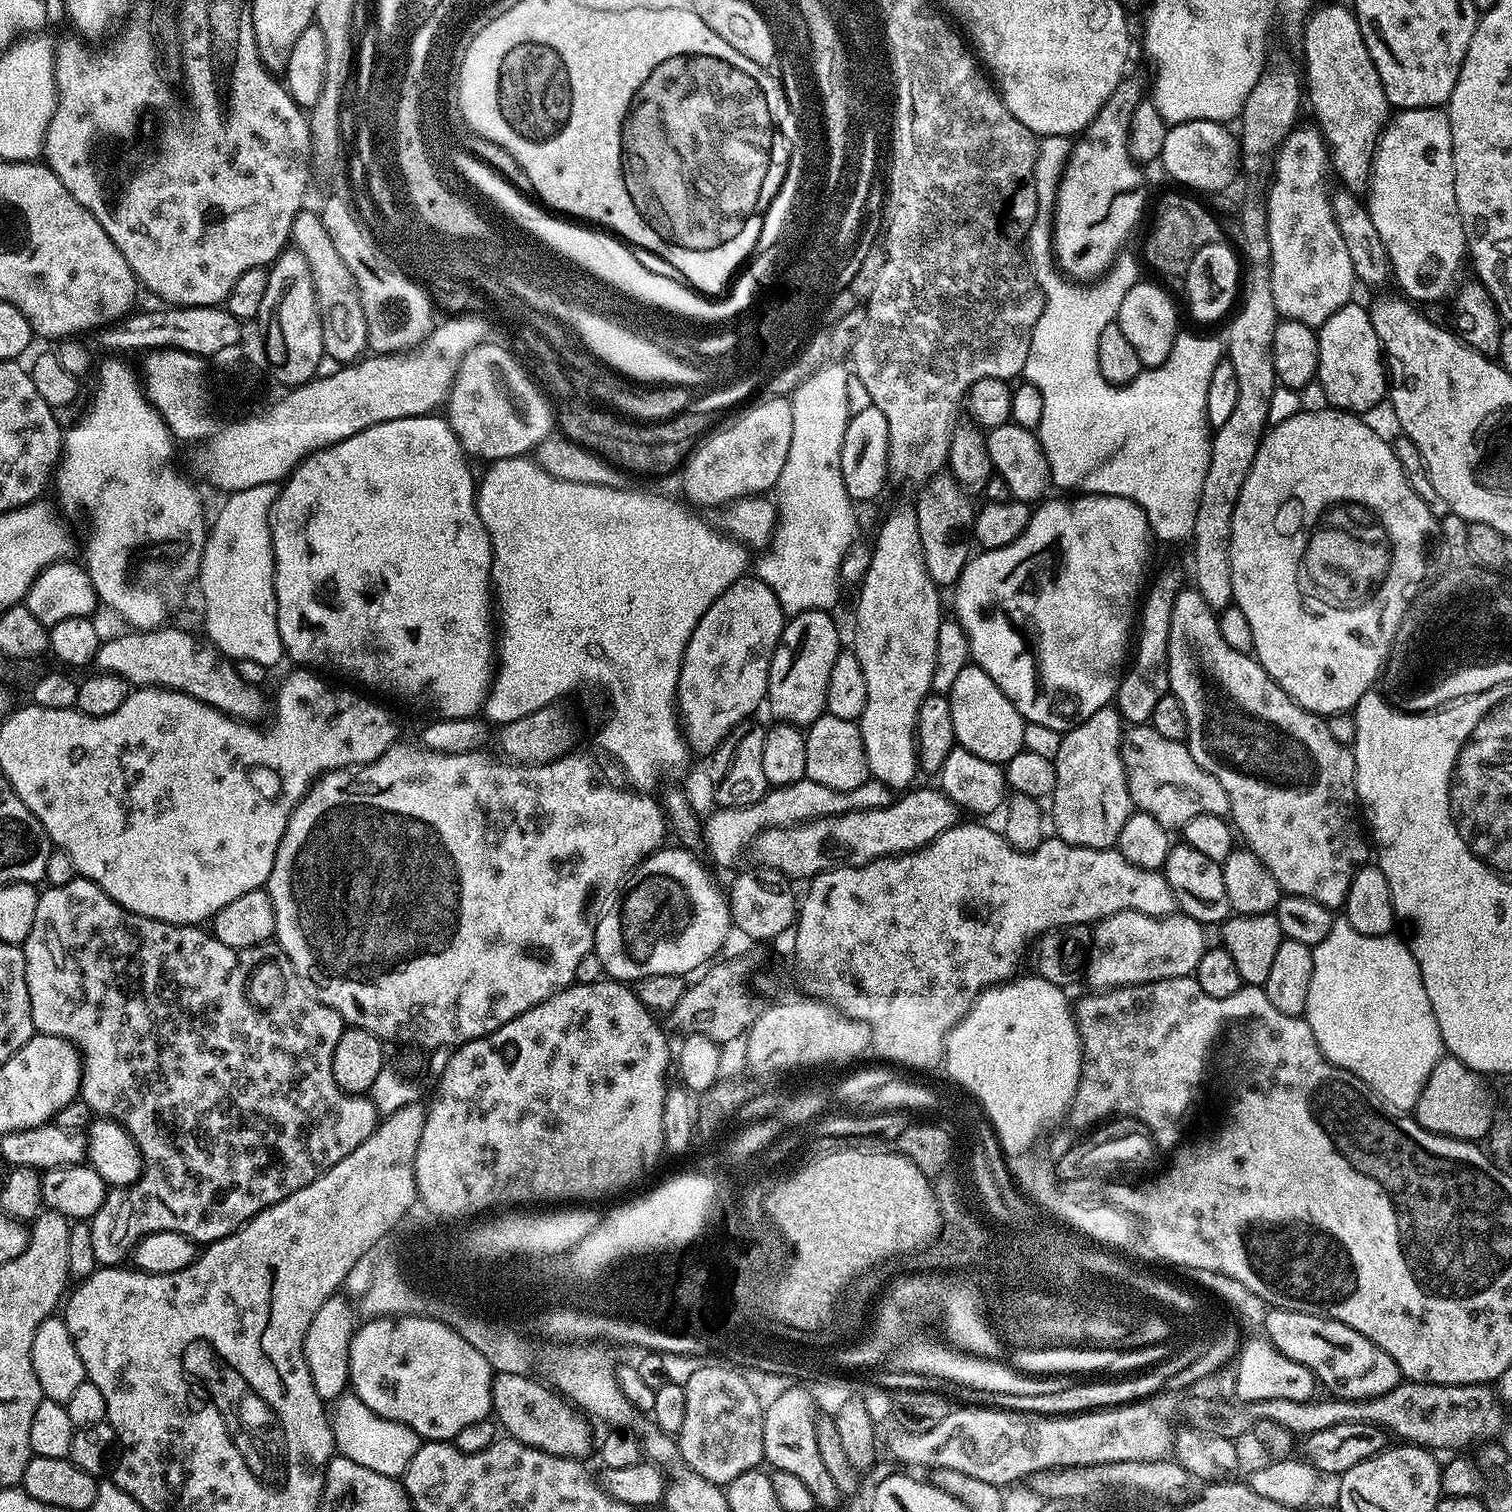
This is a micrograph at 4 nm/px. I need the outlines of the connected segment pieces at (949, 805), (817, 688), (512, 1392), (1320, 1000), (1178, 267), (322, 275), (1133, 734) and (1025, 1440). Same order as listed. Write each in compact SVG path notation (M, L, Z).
M939 787L916 788L893 799L890 806L847 812L802 824L767 828L754 837L754 849L765 868L773 868L793 881L807 881L819 872L829 872L844 865L868 864L885 856L902 856L924 848L948 828L958 823L958 809Z
M827 611L803 612L791 617L784 625L784 633L780 636L780 644L776 653L772 655L772 665L768 675L768 695L766 708L776 715L777 721L797 726L812 724L817 718L826 712L826 686L830 686L830 670L834 666L834 658L842 650L840 644L840 632L836 624L831 620Z
M495 1373L492 1377L492 1412L494 1420L509 1437L531 1448L542 1450L546 1454L584 1458L588 1451L593 1451L592 1432L588 1429L589 1421L559 1392L547 1383L539 1384L531 1375Z
M1336 918L1332 921L1330 934L1326 934L1326 938L1322 938L1322 942L1318 942L1312 948L1312 961L1314 970L1310 974L1310 994L1306 994L1304 1016L1322 1054L1334 1066L1338 1066L1342 1070L1350 1070L1350 1074L1362 1078L1362 1082L1366 1082L1366 1086L1374 1089L1397 1112L1411 1113L1418 1102L1418 1094L1422 1094L1422 1086L1426 1086L1426 1078L1430 1078L1430 1070L1434 1070L1434 1066L1440 1061L1441 1056L1445 1055L1445 1051L1442 1034L1438 1030L1438 1018L1434 1018L1430 998L1426 998L1426 986L1422 986L1422 970L1418 970L1418 962L1414 958L1414 954L1410 954L1407 943L1401 937L1399 940L1396 934L1386 936L1358 934L1358 930L1354 930L1354 926L1350 926L1347 920Z
M1168 192L1156 204L1156 213L1152 216L1152 225L1148 228L1148 237L1144 240L1145 265L1149 264L1156 272L1164 276L1183 277L1190 262L1202 246L1219 244L1225 239L1224 232L1215 215L1203 203L1201 205L1192 196L1183 196L1180 192Z
M313 218L310 224L304 224L304 228L310 228L304 236L308 236L308 266L316 291L316 305L320 319L327 325L322 330L325 357L341 362L359 361L368 348L368 335L366 316L362 314L362 302L354 278L338 250L334 250L334 242L324 234L319 219Z
M1132 726L1123 733L1120 758L1133 805L1158 818L1162 827L1183 829L1184 824L1190 822L1190 818L1198 818L1198 814L1229 815L1226 790L1222 790L1214 774L1194 762L1187 743L1162 738L1162 734L1150 726Z
M1133 1402L1071 1415L1035 1415L960 1406L933 1429L902 1435L894 1456L897 1461L917 1464L923 1470L949 1468L1001 1486L1015 1485L1022 1476L1026 1478L1047 1469L1094 1463L1154 1462L1171 1453L1174 1428L1148 1404L1151 1403Z

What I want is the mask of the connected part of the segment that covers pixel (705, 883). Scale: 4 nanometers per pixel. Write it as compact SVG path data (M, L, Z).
M673 847L661 848L632 869L626 887L598 922L594 950L611 979L635 982L654 974L687 977L695 968L703 969L728 940L733 922L725 893L716 889L697 857L684 847Z

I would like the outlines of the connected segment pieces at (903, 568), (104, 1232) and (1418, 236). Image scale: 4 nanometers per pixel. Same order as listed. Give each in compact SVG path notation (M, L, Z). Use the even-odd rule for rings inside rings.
M915 503L894 505L889 510L888 517L881 522L876 545L871 545L870 548L868 568L864 572L862 583L864 585L860 588L860 597L856 600L854 645L858 662L862 662L862 674L866 674L866 710L862 710L858 721L860 733L866 746L869 773L883 784L890 785L893 790L904 790L918 776L916 719L922 702L932 692L938 650L938 626L942 619L941 589L926 570Z
M77 878L66 882L66 886L48 886L45 889L40 892L38 910L34 910L34 926L30 926L30 934L22 945L33 1029L41 1036L60 1036L76 1045L82 1053L82 1100L97 1117L115 1120L130 1133L144 1159L144 1172L138 1183L128 1188L111 1189L104 1207L92 1215L90 1239L97 1265L123 1265L127 1261L124 1259L133 1255L140 1240L155 1232L181 1232L200 1246L221 1240L223 1236L236 1232L247 1220L254 1219L262 1210L290 1198L290 1194L302 1190L302 1186L310 1186L310 1182L342 1162L346 1154L358 1150L358 1146L370 1138L378 1123L378 1113L371 1100L367 1095L351 1096L334 1082L334 1046L338 1046L338 1038L342 1038L344 1033L344 1019L333 1008L318 1002L308 993L279 946L269 942L259 948L237 951L218 942L218 938L203 927L167 924L134 914L114 902L114 898L105 894L92 880ZM259 964L262 971L274 972L276 990L268 998L251 1000L248 987Z
M1405 108L1391 117L1390 126L1380 133L1376 145L1366 203L1370 218L1374 218L1378 238L1382 238L1382 246L1386 246L1391 275L1400 283L1399 291L1413 302L1443 301L1443 296L1453 291L1456 271L1466 260L1462 218L1458 214L1458 198L1454 198L1454 154L1447 111Z

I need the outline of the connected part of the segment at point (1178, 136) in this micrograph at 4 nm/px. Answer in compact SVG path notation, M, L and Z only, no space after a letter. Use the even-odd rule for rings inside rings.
M1191 120L1188 123L1171 125L1167 132L1166 141L1163 142L1160 164L1178 182L1204 191L1204 194L1221 192L1230 188L1236 172L1239 171L1239 141L1227 129L1227 125L1214 120Z

